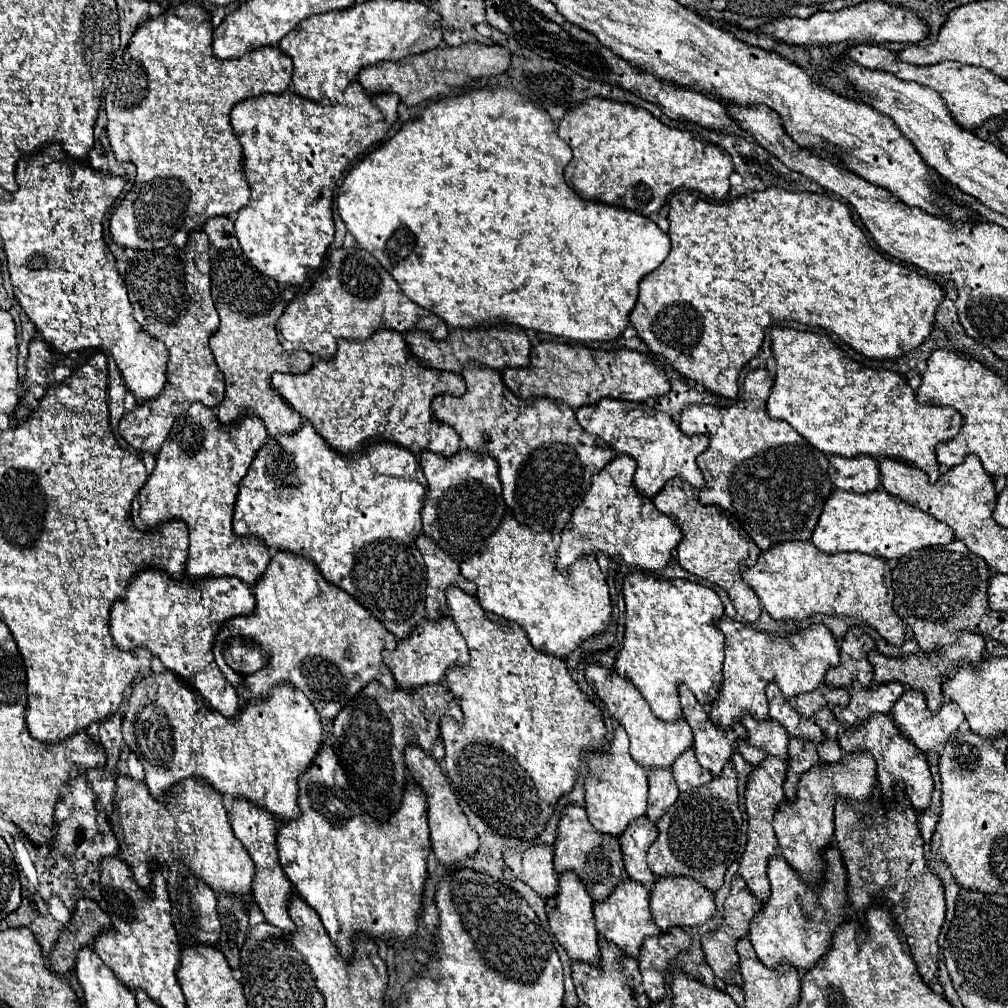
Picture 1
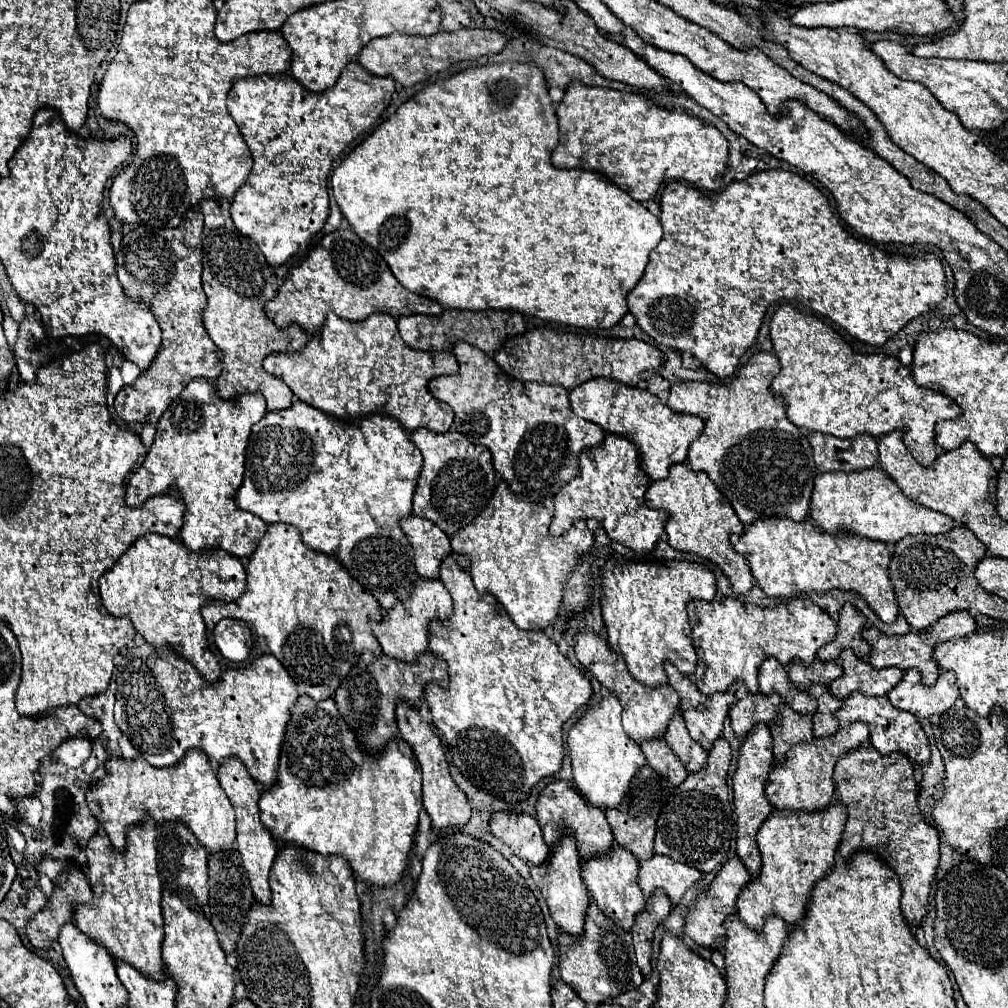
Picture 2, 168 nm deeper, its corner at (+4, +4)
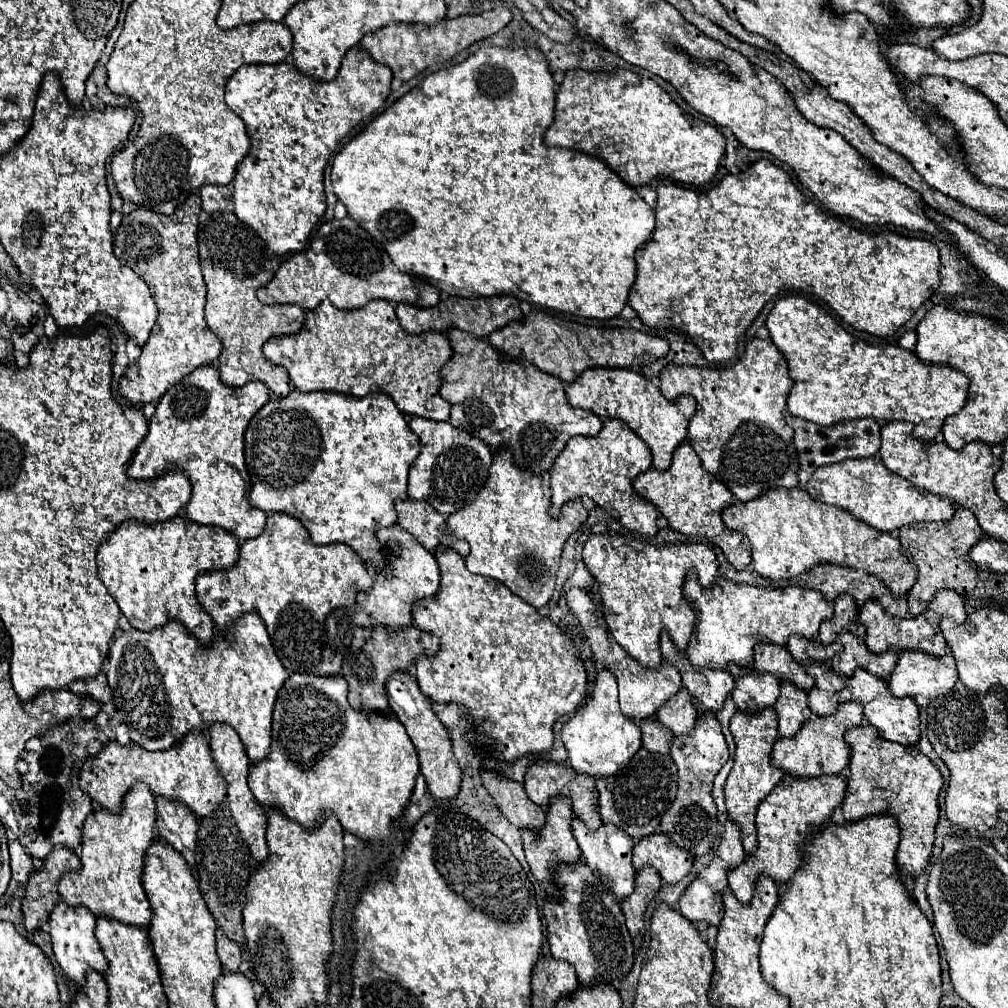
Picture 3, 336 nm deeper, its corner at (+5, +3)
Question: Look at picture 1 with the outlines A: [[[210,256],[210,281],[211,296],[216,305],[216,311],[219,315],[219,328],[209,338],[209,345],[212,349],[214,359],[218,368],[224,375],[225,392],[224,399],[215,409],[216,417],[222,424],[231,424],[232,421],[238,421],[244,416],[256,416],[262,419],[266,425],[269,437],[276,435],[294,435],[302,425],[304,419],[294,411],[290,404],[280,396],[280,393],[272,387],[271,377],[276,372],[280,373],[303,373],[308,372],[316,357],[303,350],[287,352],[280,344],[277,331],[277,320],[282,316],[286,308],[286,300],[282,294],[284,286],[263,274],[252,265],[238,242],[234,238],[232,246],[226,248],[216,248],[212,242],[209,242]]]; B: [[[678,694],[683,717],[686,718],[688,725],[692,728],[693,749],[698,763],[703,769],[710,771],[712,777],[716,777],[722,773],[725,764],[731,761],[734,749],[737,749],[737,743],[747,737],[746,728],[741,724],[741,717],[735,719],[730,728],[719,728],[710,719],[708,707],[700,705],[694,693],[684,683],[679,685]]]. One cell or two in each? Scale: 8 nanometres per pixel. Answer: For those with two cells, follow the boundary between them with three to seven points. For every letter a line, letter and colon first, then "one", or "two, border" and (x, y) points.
A: one
B: one

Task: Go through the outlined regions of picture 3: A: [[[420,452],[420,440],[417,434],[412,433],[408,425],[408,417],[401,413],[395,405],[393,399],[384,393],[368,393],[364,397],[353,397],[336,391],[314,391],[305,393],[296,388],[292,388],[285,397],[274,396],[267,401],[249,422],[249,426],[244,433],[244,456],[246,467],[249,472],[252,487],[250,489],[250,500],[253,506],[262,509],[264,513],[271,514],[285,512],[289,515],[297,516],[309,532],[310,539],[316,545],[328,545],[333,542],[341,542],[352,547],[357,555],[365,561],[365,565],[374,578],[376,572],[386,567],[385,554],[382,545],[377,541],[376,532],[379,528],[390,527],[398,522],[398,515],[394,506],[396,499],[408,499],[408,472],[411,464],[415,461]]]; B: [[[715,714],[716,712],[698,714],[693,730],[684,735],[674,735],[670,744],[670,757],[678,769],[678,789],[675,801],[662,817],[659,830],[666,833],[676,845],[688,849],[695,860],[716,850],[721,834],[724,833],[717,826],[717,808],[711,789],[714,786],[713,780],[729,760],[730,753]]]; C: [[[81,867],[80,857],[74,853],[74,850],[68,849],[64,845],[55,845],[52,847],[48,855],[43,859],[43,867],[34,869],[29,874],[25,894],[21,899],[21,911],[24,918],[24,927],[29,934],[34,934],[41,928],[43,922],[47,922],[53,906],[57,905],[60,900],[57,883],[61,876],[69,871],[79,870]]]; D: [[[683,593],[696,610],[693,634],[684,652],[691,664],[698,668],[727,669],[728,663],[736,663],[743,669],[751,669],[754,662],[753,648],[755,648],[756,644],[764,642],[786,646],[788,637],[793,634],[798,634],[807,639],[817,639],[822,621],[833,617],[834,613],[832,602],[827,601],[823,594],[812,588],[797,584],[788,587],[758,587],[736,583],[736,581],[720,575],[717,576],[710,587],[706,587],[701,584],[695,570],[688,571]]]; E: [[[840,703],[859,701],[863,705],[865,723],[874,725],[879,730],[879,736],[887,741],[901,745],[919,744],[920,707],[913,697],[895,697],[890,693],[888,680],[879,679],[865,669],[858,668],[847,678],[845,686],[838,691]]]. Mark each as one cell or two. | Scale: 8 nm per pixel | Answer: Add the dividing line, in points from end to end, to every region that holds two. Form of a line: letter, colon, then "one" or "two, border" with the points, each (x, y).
A: one
B: one
C: one
D: one
E: one

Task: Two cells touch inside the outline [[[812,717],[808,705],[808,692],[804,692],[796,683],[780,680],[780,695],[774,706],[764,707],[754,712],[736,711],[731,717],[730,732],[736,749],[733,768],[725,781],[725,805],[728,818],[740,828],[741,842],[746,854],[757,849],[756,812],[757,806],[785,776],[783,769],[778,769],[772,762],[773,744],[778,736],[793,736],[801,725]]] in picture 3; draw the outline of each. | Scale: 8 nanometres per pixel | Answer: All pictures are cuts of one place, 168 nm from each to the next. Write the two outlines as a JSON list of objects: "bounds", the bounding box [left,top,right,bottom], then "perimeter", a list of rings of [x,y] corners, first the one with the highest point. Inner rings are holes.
[{"bounds":[774,680,812,736],"perimeter":[[[780,680],[780,695],[774,708],[778,714],[778,736],[793,736],[812,717],[808,692],[788,680]]]},{"bounds":[725,706,785,854],"perimeter":[[[774,706],[764,707],[754,712],[736,711],[731,717],[730,732],[736,749],[733,768],[725,781],[725,805],[728,818],[740,828],[741,842],[746,854],[757,849],[756,812],[757,806],[785,776],[783,769],[778,769],[772,762],[773,744],[778,739],[778,714]]]}]

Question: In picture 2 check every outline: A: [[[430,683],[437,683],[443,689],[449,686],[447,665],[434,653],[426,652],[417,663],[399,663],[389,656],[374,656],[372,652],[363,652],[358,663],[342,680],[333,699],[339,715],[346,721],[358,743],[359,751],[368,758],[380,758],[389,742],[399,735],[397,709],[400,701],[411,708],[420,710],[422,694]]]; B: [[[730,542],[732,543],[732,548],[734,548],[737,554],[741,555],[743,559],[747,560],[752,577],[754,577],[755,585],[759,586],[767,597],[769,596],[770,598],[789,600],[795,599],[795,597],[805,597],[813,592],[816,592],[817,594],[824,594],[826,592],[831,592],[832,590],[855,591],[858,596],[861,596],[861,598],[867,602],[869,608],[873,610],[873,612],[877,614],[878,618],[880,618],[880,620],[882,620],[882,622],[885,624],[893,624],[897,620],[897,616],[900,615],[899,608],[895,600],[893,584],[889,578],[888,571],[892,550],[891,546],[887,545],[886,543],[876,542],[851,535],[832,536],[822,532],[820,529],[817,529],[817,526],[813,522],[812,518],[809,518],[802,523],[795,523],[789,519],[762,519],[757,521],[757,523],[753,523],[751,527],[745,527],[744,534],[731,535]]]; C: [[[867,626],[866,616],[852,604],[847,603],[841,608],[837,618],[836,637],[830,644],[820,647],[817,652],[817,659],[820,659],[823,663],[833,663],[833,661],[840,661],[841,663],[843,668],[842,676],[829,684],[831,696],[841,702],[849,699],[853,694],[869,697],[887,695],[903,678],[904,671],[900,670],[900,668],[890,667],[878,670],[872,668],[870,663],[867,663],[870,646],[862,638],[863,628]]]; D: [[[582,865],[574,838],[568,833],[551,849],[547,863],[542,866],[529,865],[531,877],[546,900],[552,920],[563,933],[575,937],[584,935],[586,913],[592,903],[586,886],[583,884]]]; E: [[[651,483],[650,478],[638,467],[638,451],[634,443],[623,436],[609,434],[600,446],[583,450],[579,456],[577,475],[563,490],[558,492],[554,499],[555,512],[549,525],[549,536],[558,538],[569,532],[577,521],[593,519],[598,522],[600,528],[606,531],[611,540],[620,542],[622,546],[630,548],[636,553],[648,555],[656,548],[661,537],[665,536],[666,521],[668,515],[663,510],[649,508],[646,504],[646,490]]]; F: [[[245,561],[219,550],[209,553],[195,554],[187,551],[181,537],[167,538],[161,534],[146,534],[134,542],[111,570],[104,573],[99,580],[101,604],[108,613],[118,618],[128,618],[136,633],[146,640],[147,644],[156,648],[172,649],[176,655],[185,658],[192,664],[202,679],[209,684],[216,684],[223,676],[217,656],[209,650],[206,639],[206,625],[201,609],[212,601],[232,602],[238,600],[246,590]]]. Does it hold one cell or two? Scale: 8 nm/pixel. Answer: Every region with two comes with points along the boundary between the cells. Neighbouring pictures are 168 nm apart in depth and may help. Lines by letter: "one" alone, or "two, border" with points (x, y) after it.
A: one
B: one
C: two, border (839, 660), (839, 655), (848, 647), (857, 657), (866, 661)
D: one
E: one
F: one

